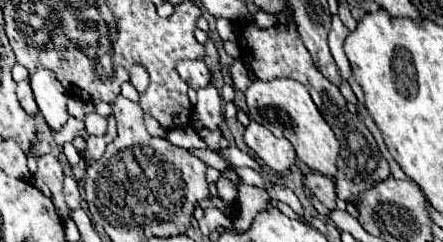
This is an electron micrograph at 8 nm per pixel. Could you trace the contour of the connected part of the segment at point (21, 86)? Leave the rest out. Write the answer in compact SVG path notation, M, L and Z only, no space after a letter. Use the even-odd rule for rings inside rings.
M18 82L18 88L16 88L16 94L18 94L18 100L22 104L22 108L34 116L38 112L38 106L36 106L36 100L32 96L32 90L30 90L30 84L28 82Z

